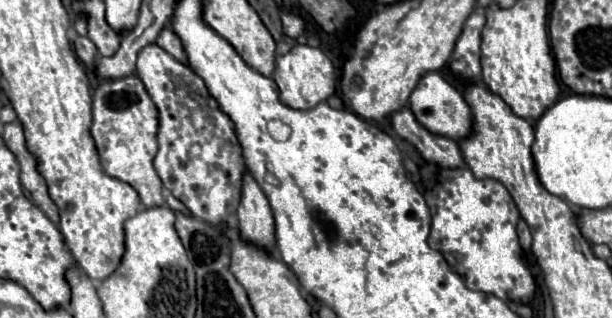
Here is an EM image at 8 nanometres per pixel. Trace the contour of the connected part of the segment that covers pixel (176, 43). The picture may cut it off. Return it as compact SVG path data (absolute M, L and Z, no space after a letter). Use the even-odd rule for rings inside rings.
M163 28L159 38L157 38L157 46L161 46L171 58L175 58L177 62L181 64L189 64L187 60L187 54L185 54L185 48L183 48L183 42L181 38L171 30L171 28Z

